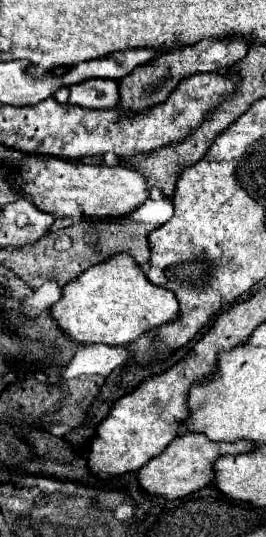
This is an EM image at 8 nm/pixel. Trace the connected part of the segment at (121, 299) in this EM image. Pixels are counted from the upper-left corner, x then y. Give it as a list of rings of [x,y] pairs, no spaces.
[[[112,255],[68,283],[60,303],[54,303],[50,313],[60,329],[78,343],[128,345],[156,327],[180,319],[180,305],[174,291],[148,281],[142,267],[130,255]]]

